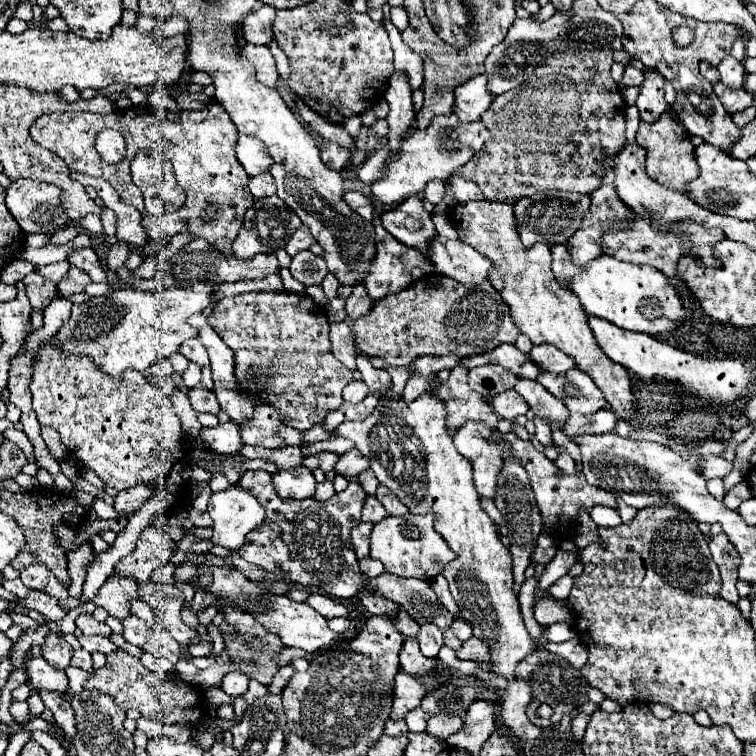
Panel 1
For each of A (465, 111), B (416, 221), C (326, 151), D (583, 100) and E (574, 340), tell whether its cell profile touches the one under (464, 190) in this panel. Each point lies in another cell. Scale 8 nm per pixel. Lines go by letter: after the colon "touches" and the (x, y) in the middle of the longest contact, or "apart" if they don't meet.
A: apart
B: apart
C: apart
D: touches (474, 182)
E: touches (471, 200)

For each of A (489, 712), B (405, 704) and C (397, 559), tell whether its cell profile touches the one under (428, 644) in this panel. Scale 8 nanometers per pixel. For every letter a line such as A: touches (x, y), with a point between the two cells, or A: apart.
A: apart
B: apart
C: apart

